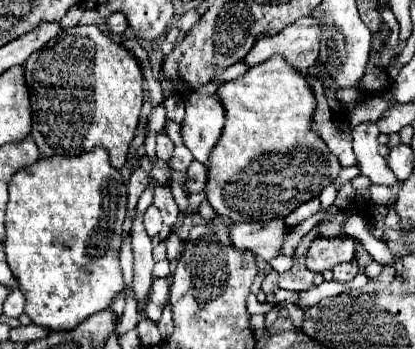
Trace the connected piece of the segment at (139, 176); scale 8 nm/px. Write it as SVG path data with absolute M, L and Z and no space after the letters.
M136 167L132 177L128 179L128 215L132 215L132 211L136 207L136 201L138 201L140 193L144 191L146 183L148 183L148 179L146 179L144 171L140 167Z

